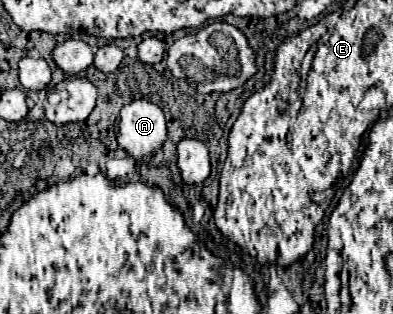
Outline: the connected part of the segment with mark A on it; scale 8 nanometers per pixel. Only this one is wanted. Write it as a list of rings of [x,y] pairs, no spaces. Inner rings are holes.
[[[141,97],[123,105],[117,123],[117,141],[133,157],[161,149],[167,135],[165,115],[159,105]]]

